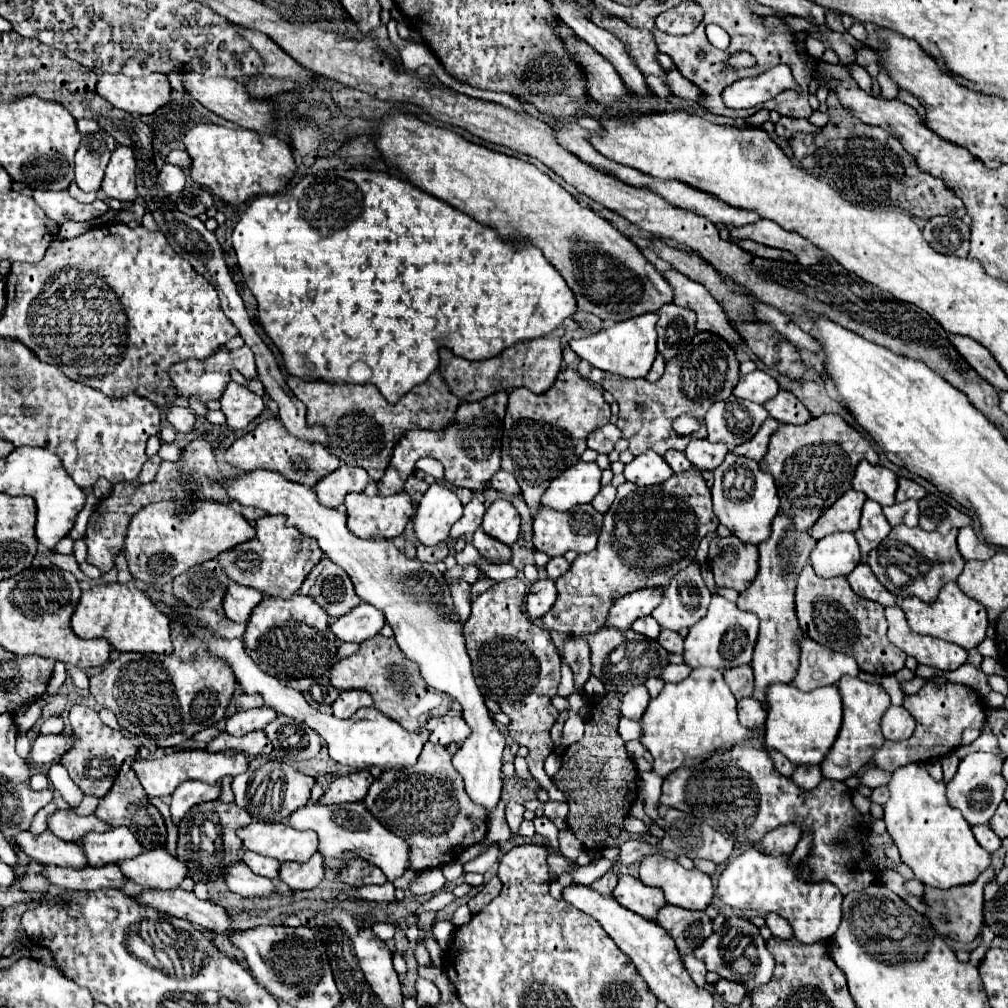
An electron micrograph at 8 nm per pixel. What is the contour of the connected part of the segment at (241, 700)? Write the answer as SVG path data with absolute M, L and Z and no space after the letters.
M241 694L235 698L235 706L237 710L251 710L251 708L259 708L265 706L261 694Z

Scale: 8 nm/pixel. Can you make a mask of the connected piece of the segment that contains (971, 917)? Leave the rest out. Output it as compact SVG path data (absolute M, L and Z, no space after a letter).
M989 866L973 884L967 886L957 886L951 890L939 890L939 888L929 888L925 886L925 902L929 904L929 920L933 928L951 940L957 942L973 942L981 928L983 928L983 886L995 876L993 866Z

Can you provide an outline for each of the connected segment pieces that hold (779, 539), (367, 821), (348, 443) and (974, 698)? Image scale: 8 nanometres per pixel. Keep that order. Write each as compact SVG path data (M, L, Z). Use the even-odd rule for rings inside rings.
M777 514L771 524L771 538L759 544L759 574L753 580L753 584L739 594L737 606L741 610L757 614L761 620L759 626L759 638L753 652L751 668L755 672L755 688L751 698L761 702L765 706L765 688L773 686L777 682L791 684L797 666L799 666L799 640L803 638L803 632L797 622L795 614L795 586L797 586L797 574L801 572L801 566L809 562L809 554L815 548L815 540L809 538L809 534L795 532L793 522L787 516Z
M309 802L307 806L293 812L287 820L289 826L297 830L313 830L319 836L319 850L325 860L339 858L339 854L351 850L369 864L383 870L389 882L395 878L401 878L409 868L409 844L387 830L377 818L369 814L369 810L361 802L347 802L347 804L331 804L331 806L319 806L315 802Z
M439 372L415 386L397 404L389 404L373 384L329 384L329 382L305 382L297 376L287 376L291 392L307 406L307 424L323 426L329 436L329 452L347 466L359 466L367 470L373 482L379 482L393 454L395 444L407 430L441 430L445 428L459 406L459 398L453 396Z
M935 680L925 682L925 686L913 694L913 696L905 696L903 706L911 712L911 716L917 722L917 728L913 732L913 736L909 740L901 740L901 742L891 742L887 740L883 744L883 748L879 748L875 752L875 762L881 770L897 770L905 764L911 762L931 762L931 760L939 760L945 754L949 754L951 750L959 748L961 744L961 732L965 728L977 728L981 730L987 722L985 716L985 702L983 698L969 686L965 684L953 684L947 682L943 686L939 686Z

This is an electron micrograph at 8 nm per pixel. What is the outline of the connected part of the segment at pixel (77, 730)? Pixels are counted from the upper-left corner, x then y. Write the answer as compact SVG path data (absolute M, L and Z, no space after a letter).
M75 704L71 706L69 710L69 722L71 722L71 730L73 734L77 736L75 740L75 746L61 756L61 764L69 770L69 776L71 780L85 792L85 794L91 794L91 796L97 796L97 798L103 798L115 778L117 778L117 772L121 768L121 764L131 758L133 754L137 754L137 746L133 744L133 740L129 736L125 736L123 732L119 730L113 730L109 726L105 726L101 720L99 720L99 714L93 712L91 708L83 706L83 704Z

